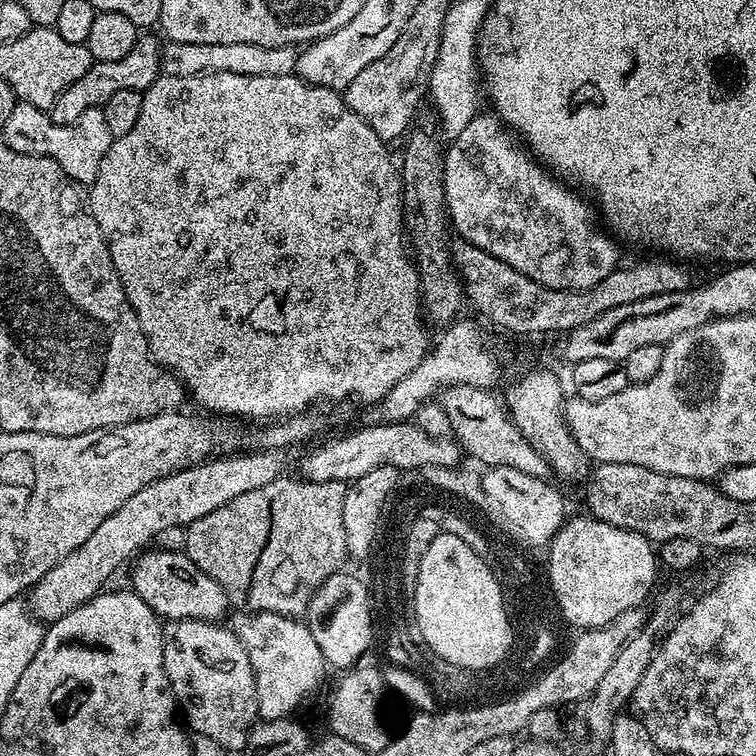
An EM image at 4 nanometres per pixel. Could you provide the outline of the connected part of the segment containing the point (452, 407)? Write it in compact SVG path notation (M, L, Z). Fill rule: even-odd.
M450 385L440 389L438 403L442 410L446 410L446 418L450 418L451 435L467 455L469 452L474 459L481 460L484 466L510 466L514 470L522 470L522 474L534 474L534 478L551 477L552 467L545 460L543 451L535 448L521 434L501 397L494 393L476 385Z

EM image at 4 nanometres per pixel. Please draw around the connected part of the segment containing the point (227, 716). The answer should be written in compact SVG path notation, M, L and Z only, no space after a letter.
M210 620L167 621L162 658L179 711L188 719L187 727L214 739L228 754L239 754L260 711L250 658L231 627Z

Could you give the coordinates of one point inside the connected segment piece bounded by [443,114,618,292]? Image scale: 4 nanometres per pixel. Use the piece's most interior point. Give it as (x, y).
(500, 199)

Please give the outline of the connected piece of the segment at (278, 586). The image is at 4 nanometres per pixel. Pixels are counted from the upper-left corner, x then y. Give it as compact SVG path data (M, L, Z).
M277 478L269 485L239 494L225 505L218 506L205 517L184 528L183 553L210 574L228 595L237 609L246 612L273 612L300 618L308 611L312 593L336 572L345 567L348 556L346 526L342 522L342 506L348 493L345 481L314 482L303 478Z

